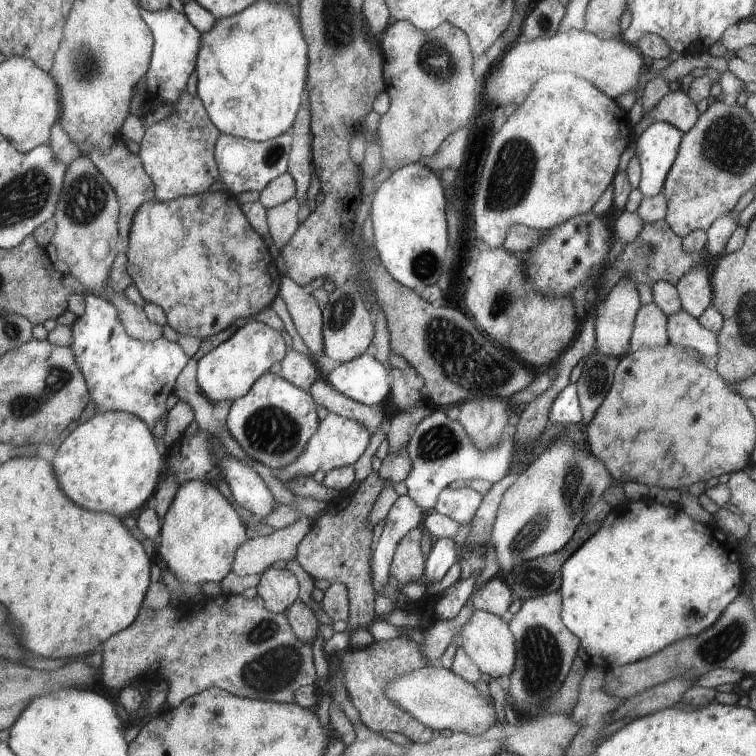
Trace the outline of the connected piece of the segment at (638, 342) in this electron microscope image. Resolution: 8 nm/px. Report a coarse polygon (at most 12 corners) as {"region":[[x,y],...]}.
{"region":[[654,302],[635,319],[631,352],[670,344],[667,314]]}

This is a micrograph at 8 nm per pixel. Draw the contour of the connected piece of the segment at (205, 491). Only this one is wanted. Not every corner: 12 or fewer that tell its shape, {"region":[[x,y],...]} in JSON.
{"region":[[208,482],[178,488],[159,554],[180,583],[220,583],[249,540]]}

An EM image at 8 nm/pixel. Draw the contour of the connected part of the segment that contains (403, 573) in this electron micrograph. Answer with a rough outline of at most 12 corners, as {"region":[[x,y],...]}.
{"region":[[422,528],[396,546],[390,574],[402,585],[420,582],[427,559]]}

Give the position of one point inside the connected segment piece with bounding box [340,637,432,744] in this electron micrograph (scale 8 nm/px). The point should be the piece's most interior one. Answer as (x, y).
(366, 670)

